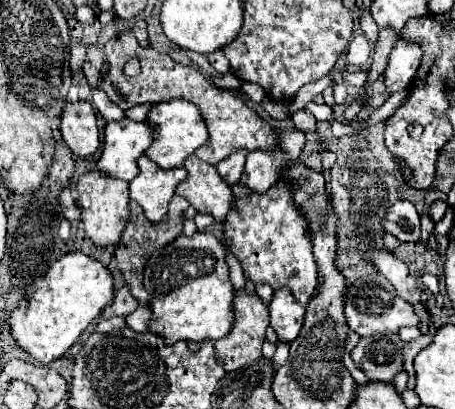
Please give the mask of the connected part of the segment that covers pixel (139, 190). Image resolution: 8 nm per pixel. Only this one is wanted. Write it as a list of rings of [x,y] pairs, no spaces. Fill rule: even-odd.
[[[145,155],[137,163],[139,175],[129,183],[129,197],[143,207],[149,221],[157,223],[167,215],[169,201],[177,185],[187,177],[187,171],[183,167],[161,169]]]

